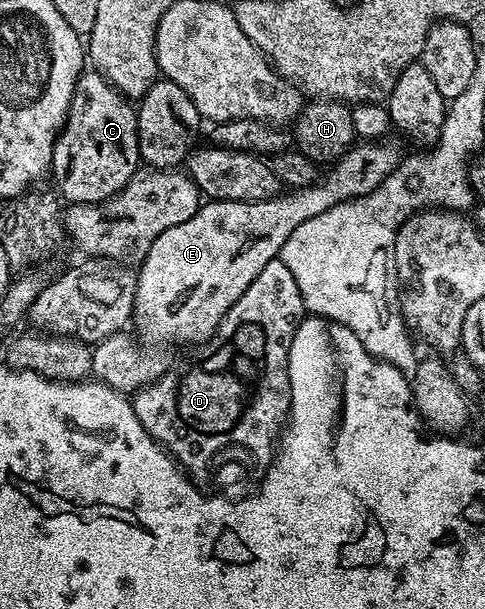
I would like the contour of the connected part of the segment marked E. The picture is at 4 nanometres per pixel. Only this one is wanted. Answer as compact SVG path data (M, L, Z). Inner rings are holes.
M389 141L358 142L350 147L347 154L332 164L330 171L333 172L330 175L326 174L312 187L293 189L274 199L266 199L263 203L222 199L205 201L195 213L195 217L183 221L183 225L171 225L171 229L159 233L159 237L155 237L144 252L145 260L137 271L137 292L131 320L132 326L134 328L137 326L136 334L153 345L169 345L165 343L204 345L216 333L217 326L221 324L231 305L235 305L235 301L239 301L239 297L247 293L251 281L255 281L255 277L263 273L263 265L280 256L287 237L291 237L291 233L295 233L295 229L299 229L303 221L323 214L336 203L356 199L358 195L366 195L379 187L384 187L387 177L403 158L403 151L395 144L385 142Z

